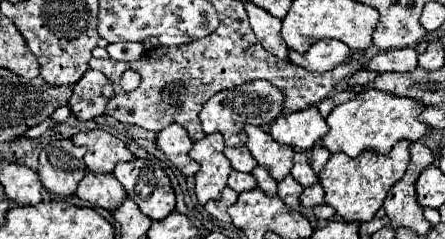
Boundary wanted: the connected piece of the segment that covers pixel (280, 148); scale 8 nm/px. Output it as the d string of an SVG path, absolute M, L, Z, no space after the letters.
M245 126L247 132L247 148L251 156L257 160L259 166L265 166L269 174L279 182L291 172L291 158L293 158L293 148L275 142L263 128L259 126Z

